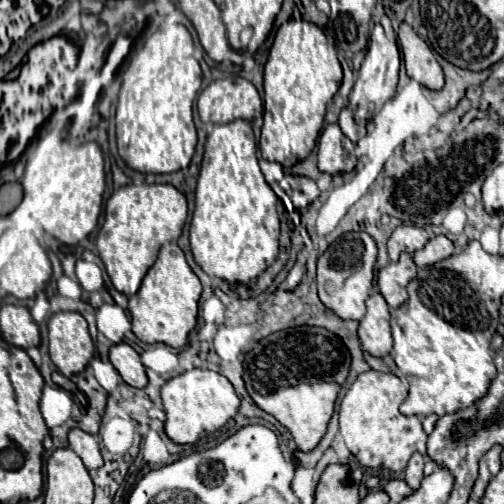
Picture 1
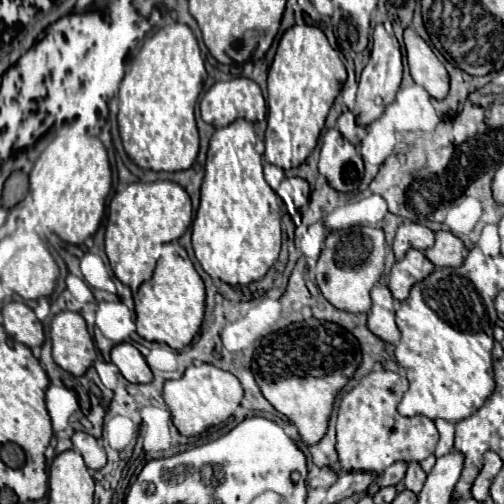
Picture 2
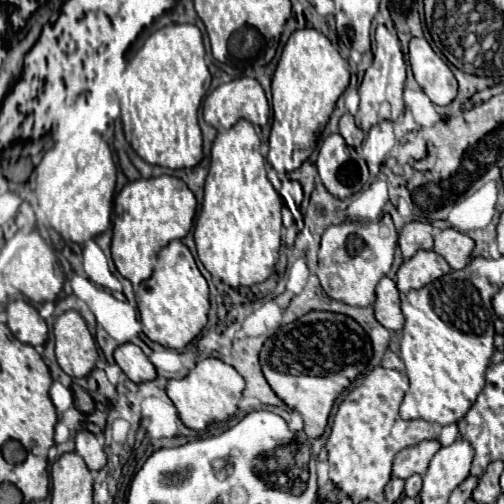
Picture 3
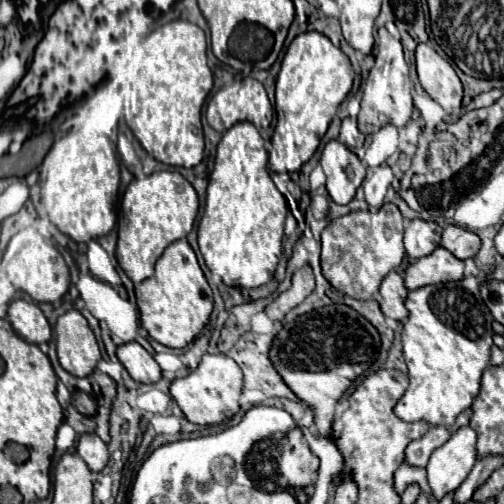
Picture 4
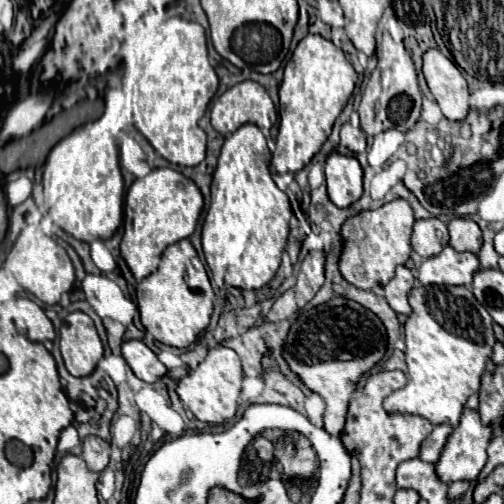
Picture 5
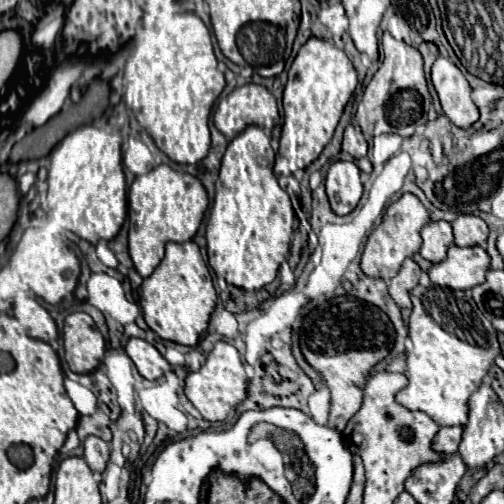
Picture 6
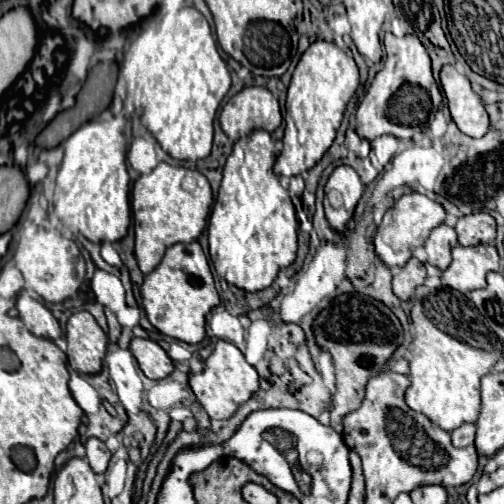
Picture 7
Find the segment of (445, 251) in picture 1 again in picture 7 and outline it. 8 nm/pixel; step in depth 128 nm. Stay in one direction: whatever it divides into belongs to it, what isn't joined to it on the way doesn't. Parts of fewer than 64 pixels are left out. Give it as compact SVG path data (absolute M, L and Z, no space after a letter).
M488 212L468 214L458 218L456 234L460 246L476 246L476 244L494 244L496 238L496 220Z

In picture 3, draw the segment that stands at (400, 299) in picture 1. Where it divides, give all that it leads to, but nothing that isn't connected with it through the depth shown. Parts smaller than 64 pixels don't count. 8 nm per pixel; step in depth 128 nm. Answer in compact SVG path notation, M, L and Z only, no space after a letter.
M420 250L398 268L396 286L402 294L408 294L410 290L422 288L448 272L450 272L450 266L440 254L432 250Z

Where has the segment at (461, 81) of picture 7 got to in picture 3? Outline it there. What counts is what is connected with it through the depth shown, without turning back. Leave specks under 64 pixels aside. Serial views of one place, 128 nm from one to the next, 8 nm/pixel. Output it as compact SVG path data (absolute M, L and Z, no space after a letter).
M424 38L410 40L408 60L416 82L422 86L422 90L434 104L446 106L456 98L458 82L452 70Z

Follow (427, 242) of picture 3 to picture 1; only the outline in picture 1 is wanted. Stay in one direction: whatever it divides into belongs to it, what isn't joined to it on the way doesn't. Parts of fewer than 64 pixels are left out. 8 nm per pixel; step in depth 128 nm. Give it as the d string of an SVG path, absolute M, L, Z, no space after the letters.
M398 226L390 240L388 240L388 256L390 256L390 262L396 262L400 252L408 252L408 254L414 254L416 250L424 248L428 242L428 234L424 228L418 228L418 226Z

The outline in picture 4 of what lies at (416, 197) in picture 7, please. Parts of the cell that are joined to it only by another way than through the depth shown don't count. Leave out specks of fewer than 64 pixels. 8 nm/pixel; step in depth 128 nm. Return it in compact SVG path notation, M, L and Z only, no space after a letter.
M384 204L380 210L358 210L332 220L322 232L322 272L328 282L356 298L370 300L380 288L384 276L398 268L406 258L404 250L404 216L396 204Z

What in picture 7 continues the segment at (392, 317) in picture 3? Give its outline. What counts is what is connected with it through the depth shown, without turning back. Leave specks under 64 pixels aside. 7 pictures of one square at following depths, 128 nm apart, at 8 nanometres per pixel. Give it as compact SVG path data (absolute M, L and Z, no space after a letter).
M410 258L406 262L406 266L400 268L400 272L394 274L392 280L392 290L400 300L410 300L410 296L414 294L416 286L424 284L426 280L426 268L418 258Z

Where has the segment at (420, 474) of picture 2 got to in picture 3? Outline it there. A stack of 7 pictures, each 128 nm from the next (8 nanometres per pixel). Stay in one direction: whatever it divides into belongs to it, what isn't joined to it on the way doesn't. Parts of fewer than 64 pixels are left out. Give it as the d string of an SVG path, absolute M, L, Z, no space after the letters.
M412 474L412 476L406 480L406 490L404 490L404 494L410 496L410 498L414 498L414 496L420 494L420 490L422 490L422 476L420 476L420 474Z

